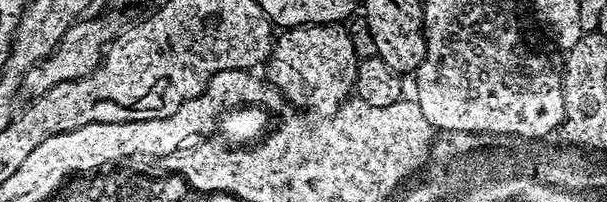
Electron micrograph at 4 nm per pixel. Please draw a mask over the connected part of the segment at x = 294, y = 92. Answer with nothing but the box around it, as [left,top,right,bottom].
[266,24,356,119]

